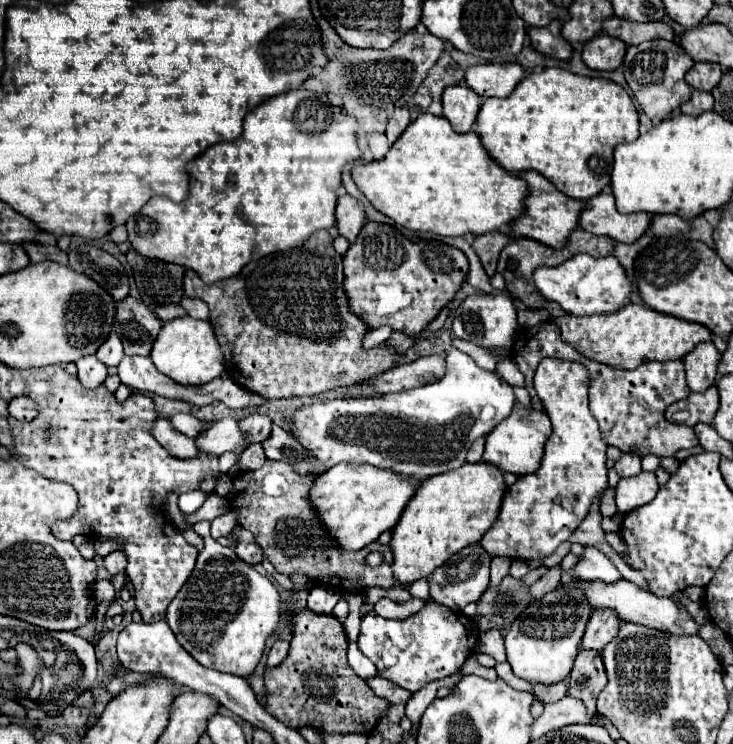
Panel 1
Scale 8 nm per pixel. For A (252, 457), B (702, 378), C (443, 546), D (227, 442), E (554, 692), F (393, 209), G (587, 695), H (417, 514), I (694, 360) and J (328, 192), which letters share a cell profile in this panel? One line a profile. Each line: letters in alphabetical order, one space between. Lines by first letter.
A
B I
C H
D
E
F
G
J

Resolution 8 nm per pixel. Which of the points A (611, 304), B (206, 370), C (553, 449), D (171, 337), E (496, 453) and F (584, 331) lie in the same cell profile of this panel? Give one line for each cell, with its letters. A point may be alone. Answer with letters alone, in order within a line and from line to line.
A
B D
C
E
F

